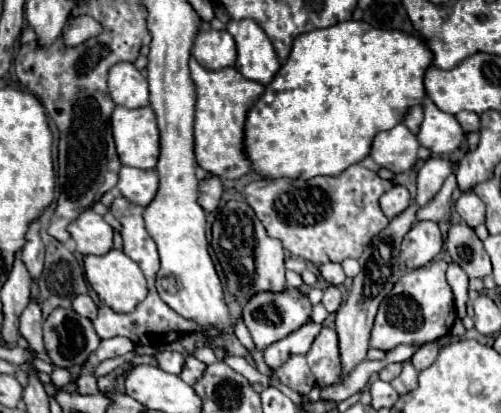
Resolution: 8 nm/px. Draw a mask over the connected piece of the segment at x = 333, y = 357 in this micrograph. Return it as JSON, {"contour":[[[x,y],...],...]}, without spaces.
{"contour":[[[323,328],[317,334],[311,350],[307,352],[307,362],[319,384],[331,386],[331,384],[339,382],[341,368],[339,368],[339,348],[337,348],[335,330]]]}

